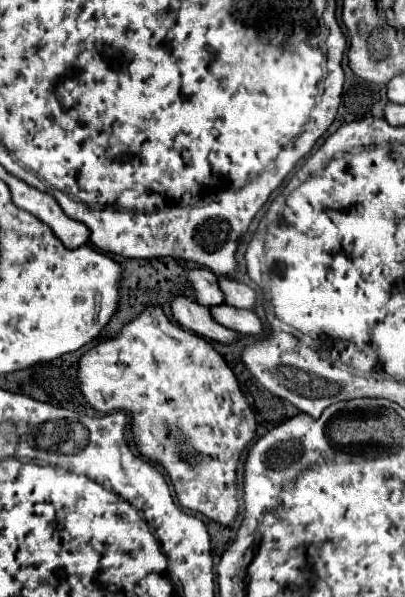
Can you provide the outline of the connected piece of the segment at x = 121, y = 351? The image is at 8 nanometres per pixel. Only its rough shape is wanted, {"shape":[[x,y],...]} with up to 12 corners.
{"shape":[[147,307],[79,361],[183,507],[229,525],[255,413]]}

